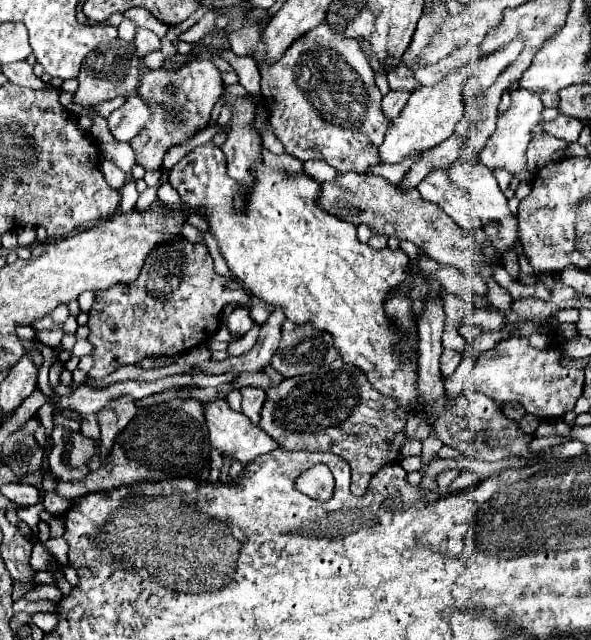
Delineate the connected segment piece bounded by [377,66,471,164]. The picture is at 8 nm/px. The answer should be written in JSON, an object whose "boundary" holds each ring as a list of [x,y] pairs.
{"boundary":[[[467,66],[459,68],[451,74],[447,74],[441,82],[437,82],[434,86],[421,86],[409,96],[401,114],[391,122],[383,144],[377,148],[379,164],[399,164],[401,160],[405,160],[411,154],[417,154],[417,152],[423,152],[423,150],[429,150],[429,148],[441,144],[455,132],[455,126],[461,120],[464,112],[463,82],[469,72],[471,72],[471,68],[467,68]]]}

